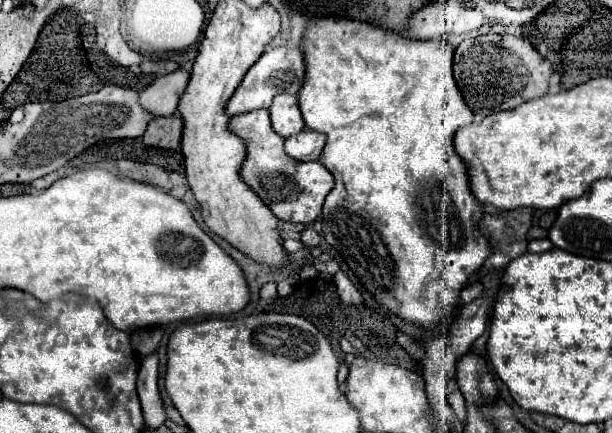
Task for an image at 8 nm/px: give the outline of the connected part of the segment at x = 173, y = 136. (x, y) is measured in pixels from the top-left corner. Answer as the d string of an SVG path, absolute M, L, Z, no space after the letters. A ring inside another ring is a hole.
M179 115L155 117L143 135L143 143L149 147L179 149L181 133L183 133L183 119Z

